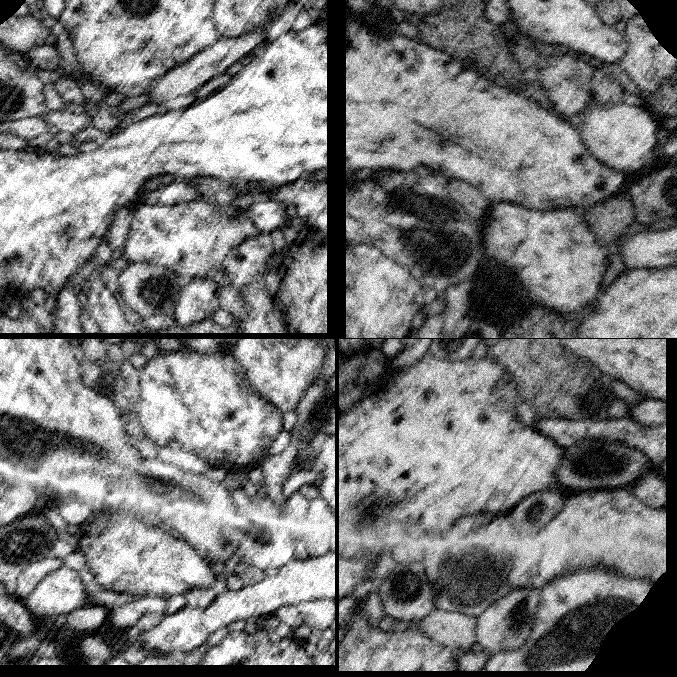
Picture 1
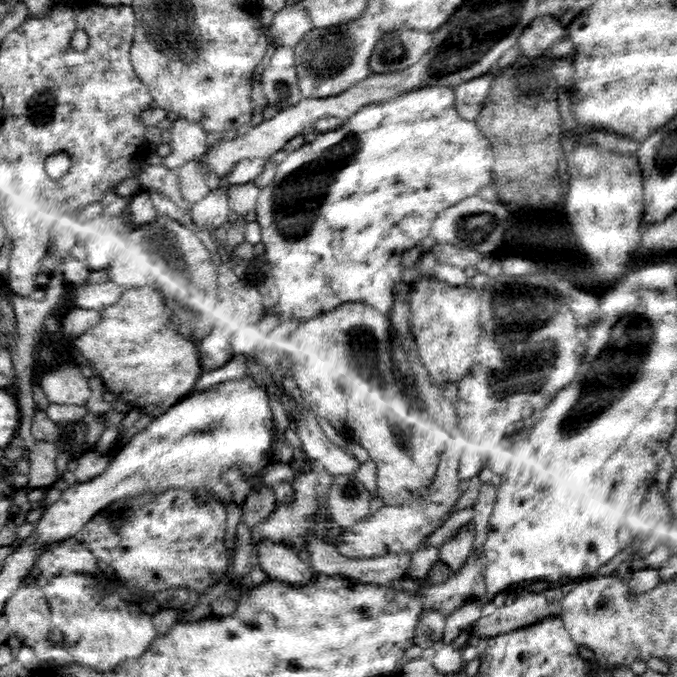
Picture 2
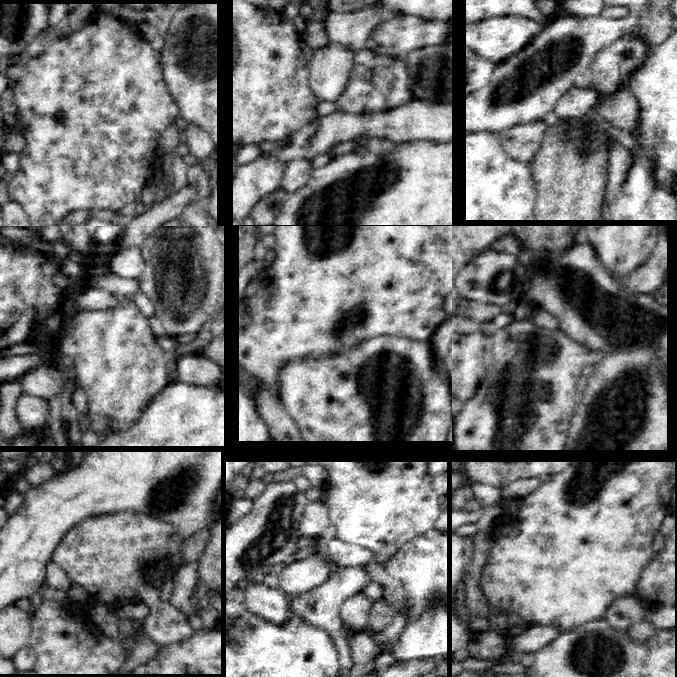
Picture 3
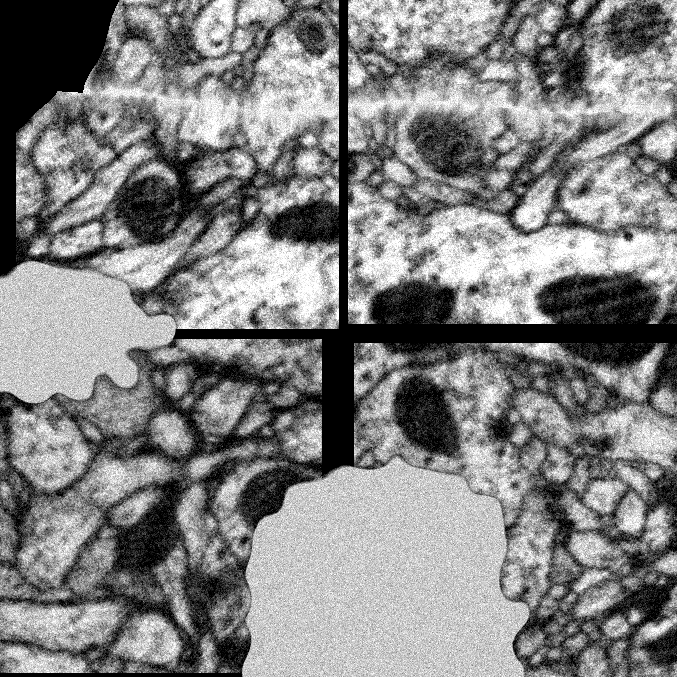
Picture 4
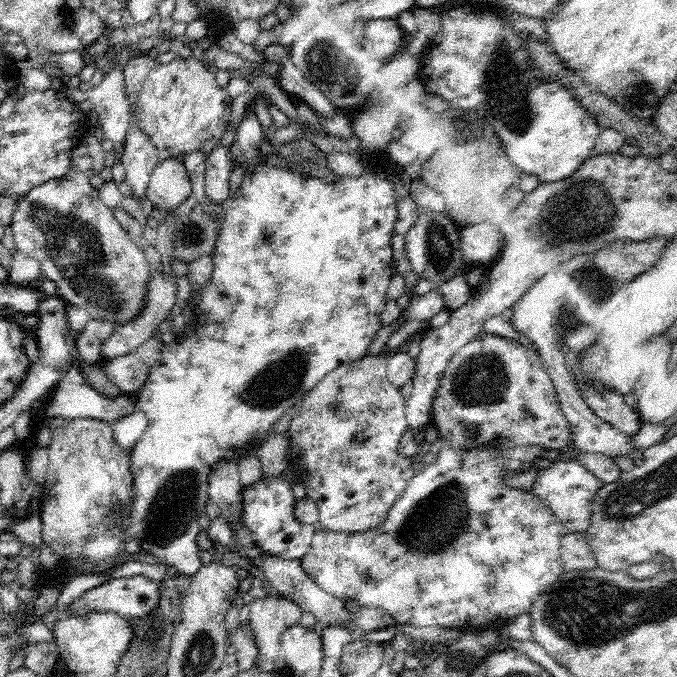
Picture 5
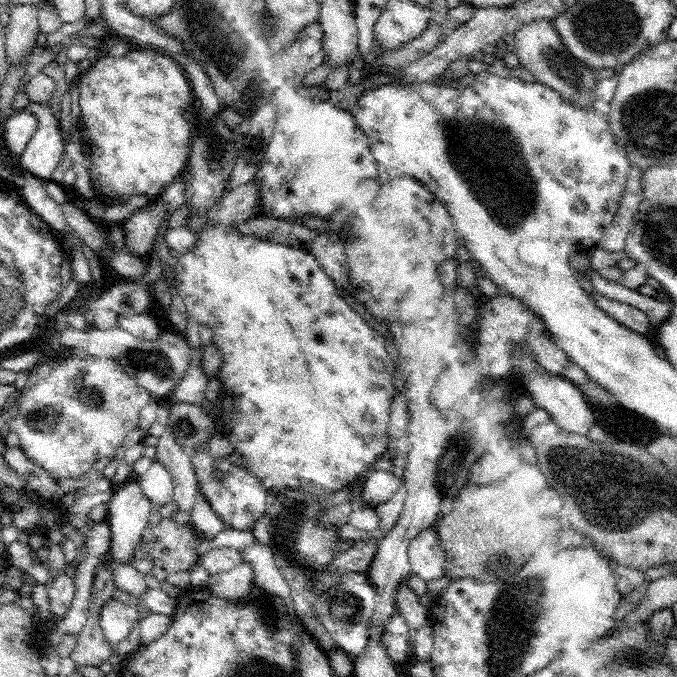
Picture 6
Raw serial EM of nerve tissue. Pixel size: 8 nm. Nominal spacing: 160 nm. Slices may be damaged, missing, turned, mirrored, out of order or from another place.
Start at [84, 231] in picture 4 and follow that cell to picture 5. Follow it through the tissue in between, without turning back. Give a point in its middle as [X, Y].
[381, 39]

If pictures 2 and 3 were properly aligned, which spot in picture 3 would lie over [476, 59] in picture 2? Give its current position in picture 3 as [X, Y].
[528, 98]

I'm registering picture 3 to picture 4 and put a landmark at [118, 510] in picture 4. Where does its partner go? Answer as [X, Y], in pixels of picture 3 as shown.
[632, 293]

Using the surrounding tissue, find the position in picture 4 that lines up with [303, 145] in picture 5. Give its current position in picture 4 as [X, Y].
[227, 221]

